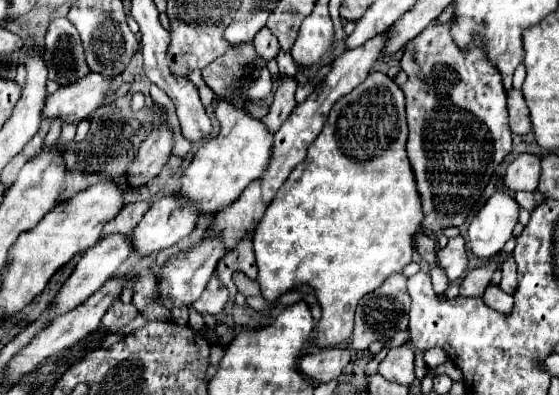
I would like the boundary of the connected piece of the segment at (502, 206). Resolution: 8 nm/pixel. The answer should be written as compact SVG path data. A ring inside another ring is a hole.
M496 191L474 215L468 227L470 249L478 257L492 257L502 251L518 225L520 205L506 191Z

